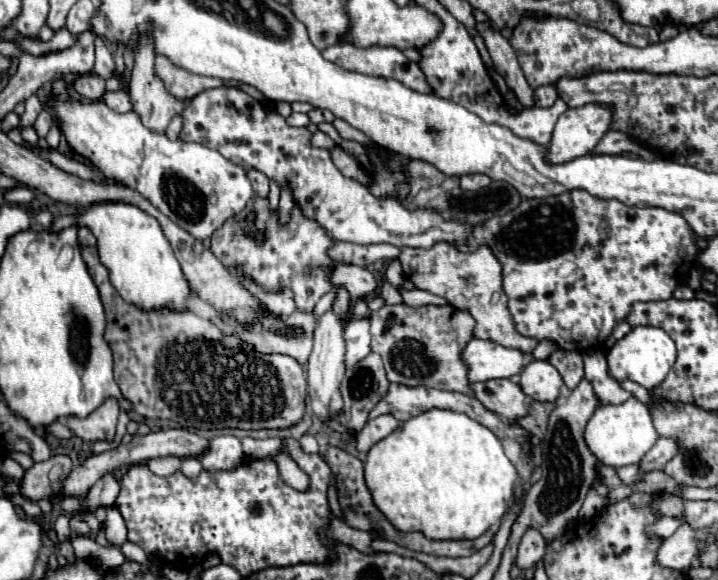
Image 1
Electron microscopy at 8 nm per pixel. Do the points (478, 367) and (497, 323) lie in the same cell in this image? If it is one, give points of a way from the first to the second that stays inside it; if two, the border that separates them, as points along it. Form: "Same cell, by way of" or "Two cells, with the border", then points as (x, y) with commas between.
Two cells, with the border (474, 337), (483, 340), (491, 339), (497, 341), (497, 344), (507, 346), (507, 348), (521, 349), (521, 352), (524, 352), (527, 356), (529, 356)

